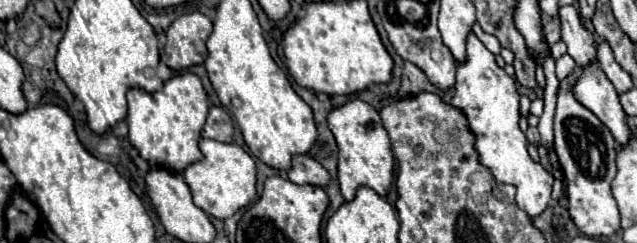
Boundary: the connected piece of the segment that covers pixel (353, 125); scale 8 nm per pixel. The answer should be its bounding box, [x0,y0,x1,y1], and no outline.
[326,98,394,200]

